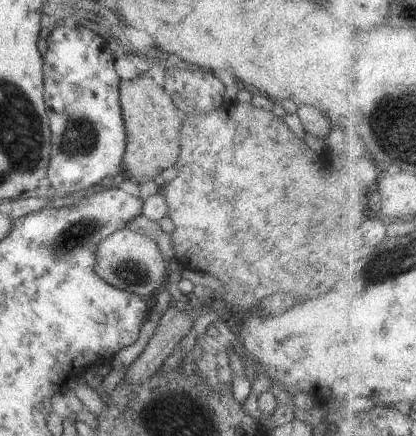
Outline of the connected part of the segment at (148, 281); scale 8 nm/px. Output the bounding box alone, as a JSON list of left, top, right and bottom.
[93,227,168,300]

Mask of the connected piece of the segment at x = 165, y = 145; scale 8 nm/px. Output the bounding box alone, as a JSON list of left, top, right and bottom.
[118,77,185,179]

